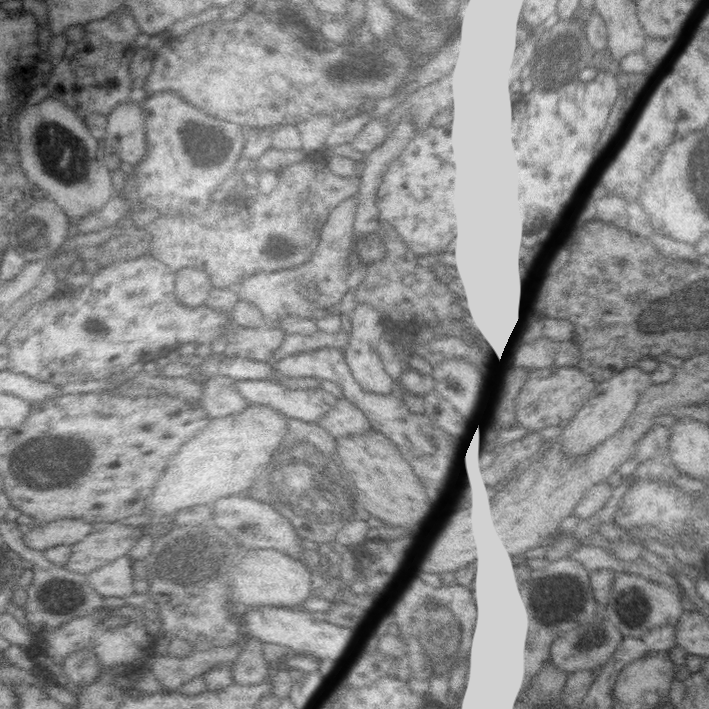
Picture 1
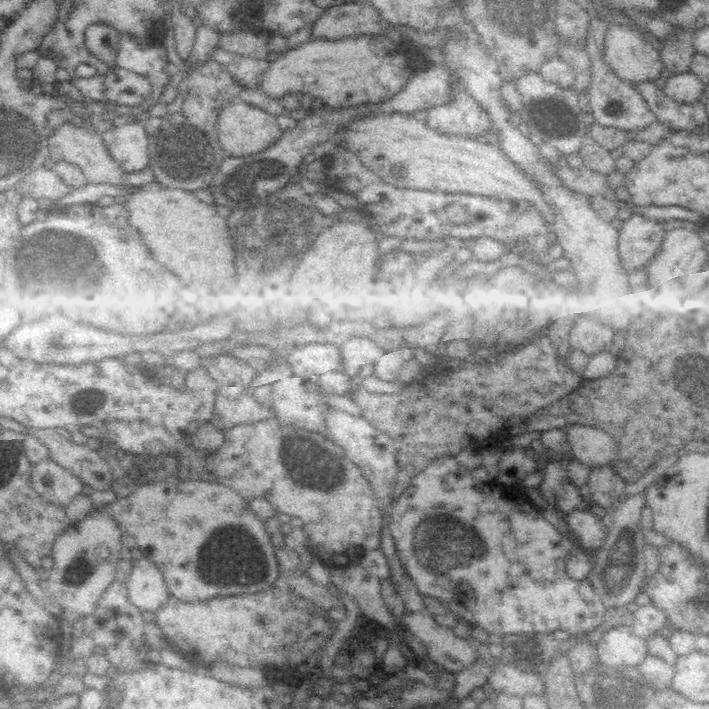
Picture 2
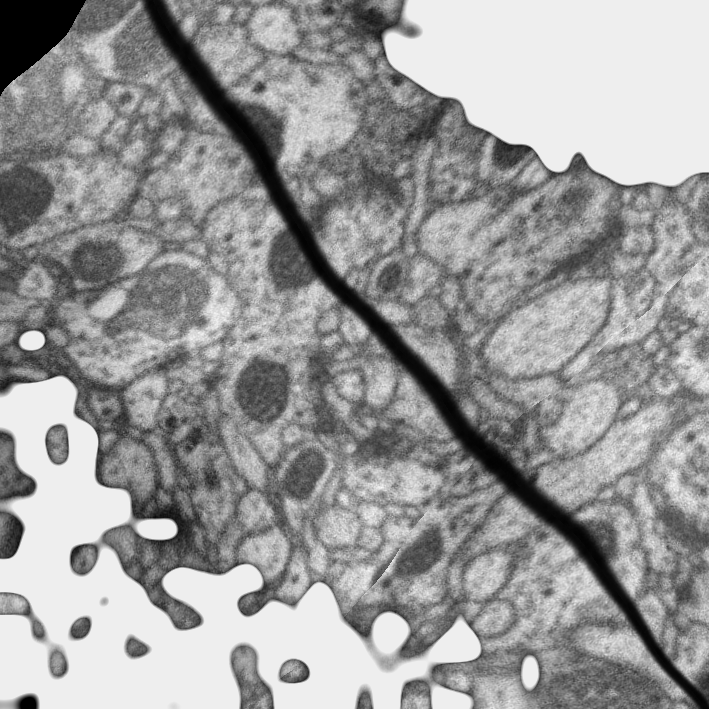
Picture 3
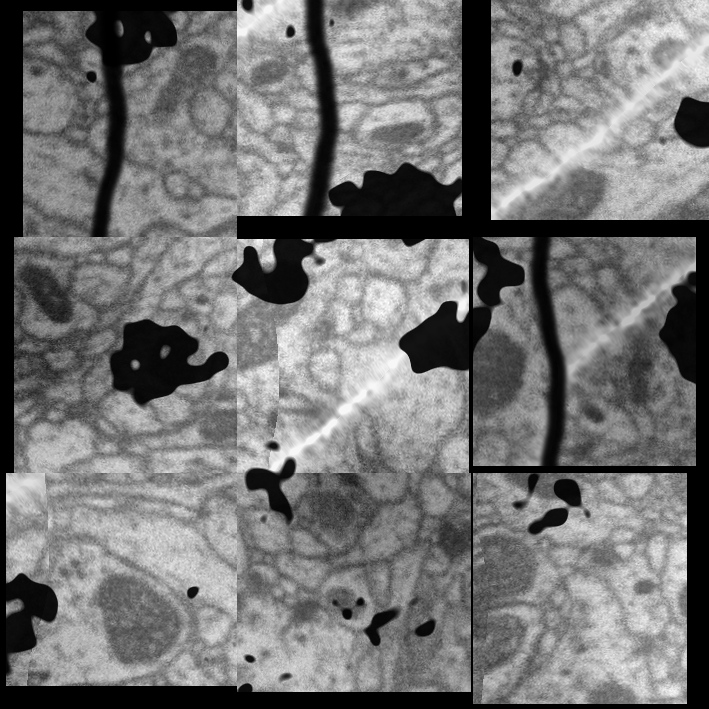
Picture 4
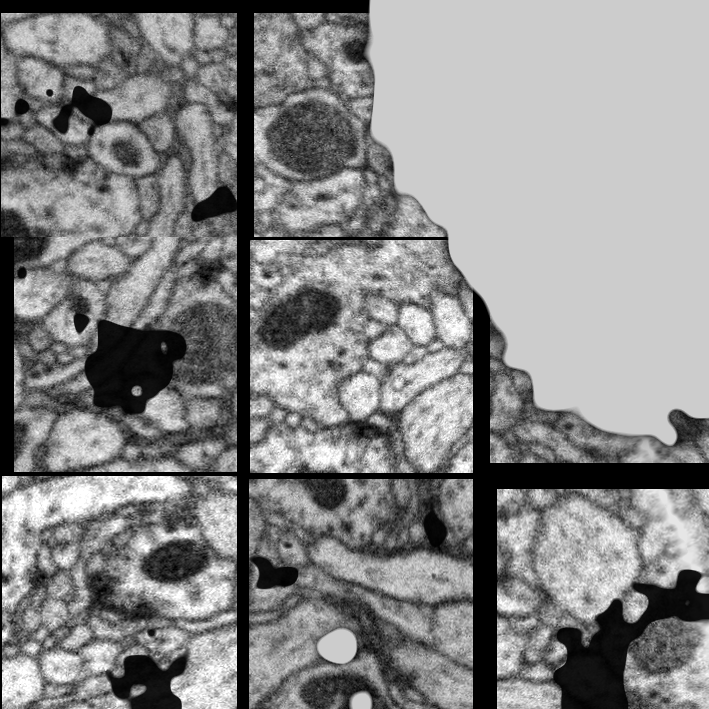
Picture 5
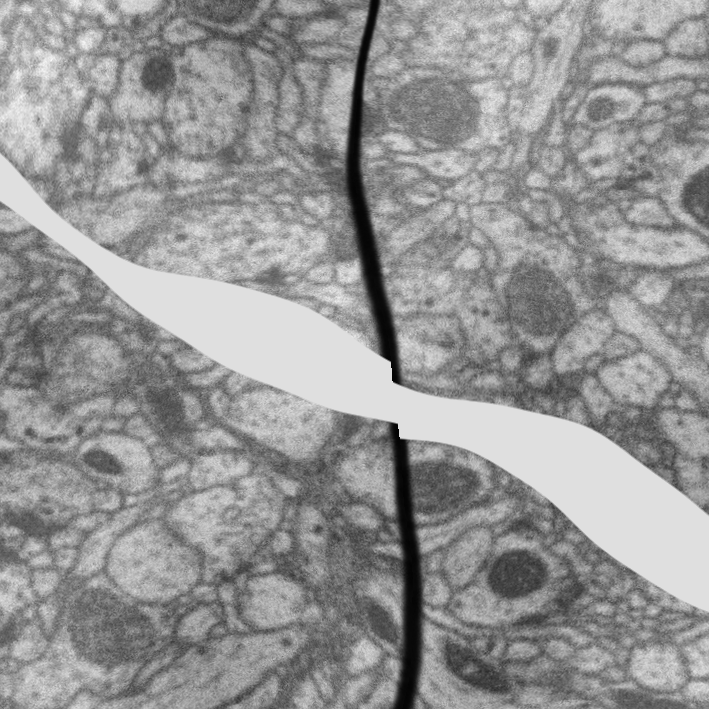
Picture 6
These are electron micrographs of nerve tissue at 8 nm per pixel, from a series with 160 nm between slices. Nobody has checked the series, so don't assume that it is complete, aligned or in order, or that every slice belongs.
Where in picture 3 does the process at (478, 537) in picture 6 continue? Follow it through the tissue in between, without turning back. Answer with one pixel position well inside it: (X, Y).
(339, 526)

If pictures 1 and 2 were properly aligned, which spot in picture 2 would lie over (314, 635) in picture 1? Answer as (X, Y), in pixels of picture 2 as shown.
(289, 81)

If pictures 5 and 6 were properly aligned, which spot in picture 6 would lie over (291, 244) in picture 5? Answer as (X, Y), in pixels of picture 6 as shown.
(461, 208)

